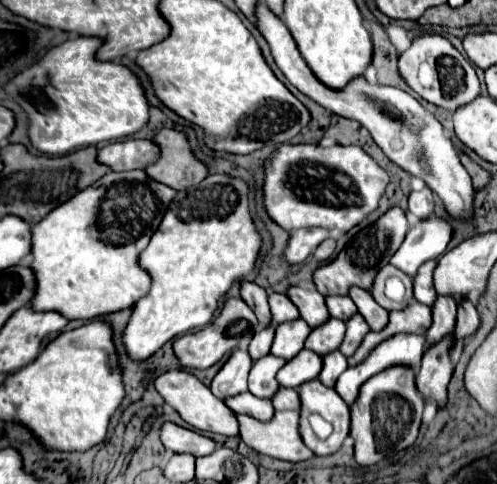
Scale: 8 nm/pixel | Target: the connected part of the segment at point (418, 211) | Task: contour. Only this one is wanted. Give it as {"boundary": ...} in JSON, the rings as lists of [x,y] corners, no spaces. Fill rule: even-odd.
{"boundary":[[[429,187],[409,193],[409,213],[419,219],[427,219],[429,215],[433,215],[433,191]]]}

